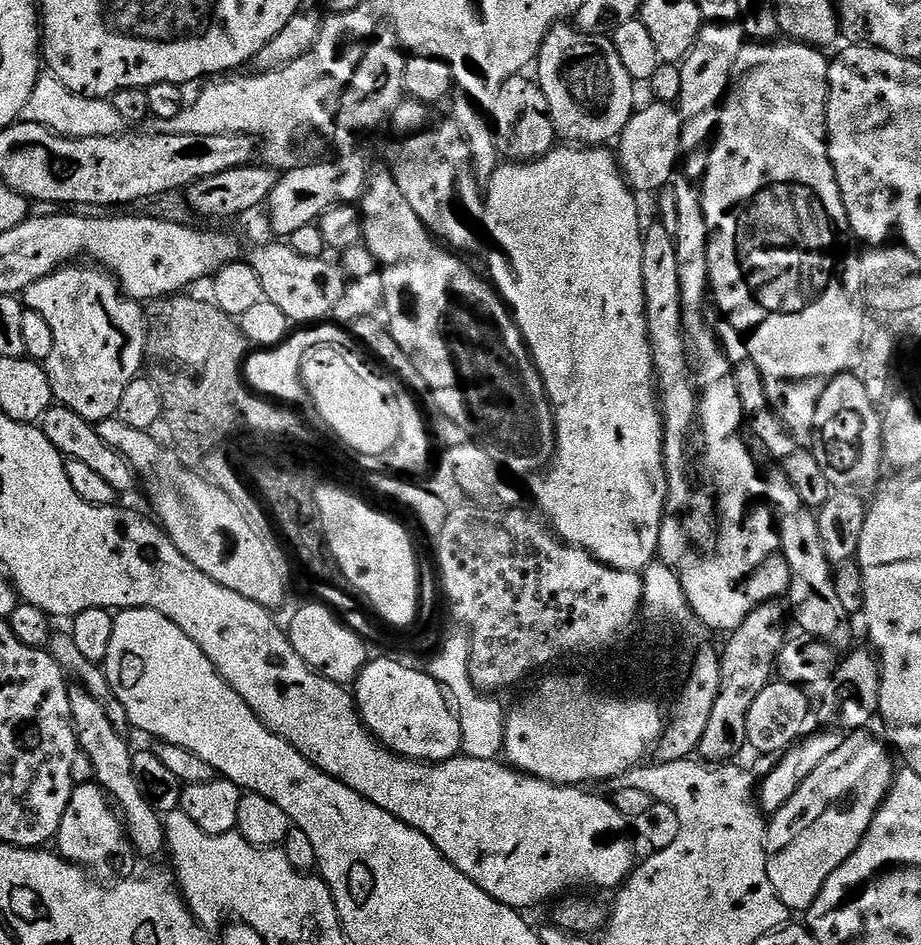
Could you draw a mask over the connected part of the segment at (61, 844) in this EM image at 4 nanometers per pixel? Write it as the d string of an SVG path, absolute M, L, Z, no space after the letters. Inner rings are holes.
M93 782L73 787L66 814L62 814L62 822L54 837L54 848L63 860L78 864L85 870L100 868L118 859L124 851L129 851L130 841L121 813L99 784Z

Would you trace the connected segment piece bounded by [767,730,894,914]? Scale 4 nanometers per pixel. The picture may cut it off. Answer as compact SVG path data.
M861 730L841 739L838 750L830 754L822 762L818 762L818 770L798 786L794 798L786 802L767 821L768 826L768 873L770 882L774 882L774 890L780 901L793 913L807 913L808 907L818 898L822 886L826 886L826 878L858 850L874 814L880 808L880 803L888 797L892 789L892 777L894 767L892 760L888 757L889 749L885 741L871 736L871 731Z

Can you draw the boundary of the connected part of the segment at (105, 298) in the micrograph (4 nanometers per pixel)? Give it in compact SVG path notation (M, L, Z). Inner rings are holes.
M88 262L65 264L46 278L34 282L24 289L22 303L27 311L42 314L54 334L54 351L48 360L43 361L46 374L50 378L53 401L74 410L74 414L93 426L101 424L103 420L113 419L126 386L130 386L130 382L134 382L141 375L146 364L144 351L148 326L145 309L137 301L124 295L119 284L103 268Z

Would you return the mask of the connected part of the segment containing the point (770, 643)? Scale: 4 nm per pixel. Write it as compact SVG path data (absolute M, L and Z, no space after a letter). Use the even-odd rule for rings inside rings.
M771 600L762 606L758 606L754 610L750 610L750 614L746 618L746 622L742 622L742 626L738 626L738 630L727 633L724 649L719 649L720 657L720 689L718 690L718 698L714 698L714 710L710 714L710 722L706 722L706 734L702 734L702 742L700 743L698 752L705 761L708 762L728 762L747 745L746 738L746 714L750 714L750 706L754 706L754 698L758 698L758 694L762 694L762 690L767 684L773 683L774 669L776 667L776 655L782 650L786 639L786 631L784 632L784 616L786 620L786 608L780 600Z

